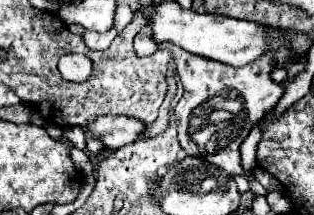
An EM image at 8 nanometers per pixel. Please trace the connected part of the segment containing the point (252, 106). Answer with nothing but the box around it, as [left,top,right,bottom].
[134,27,284,175]

